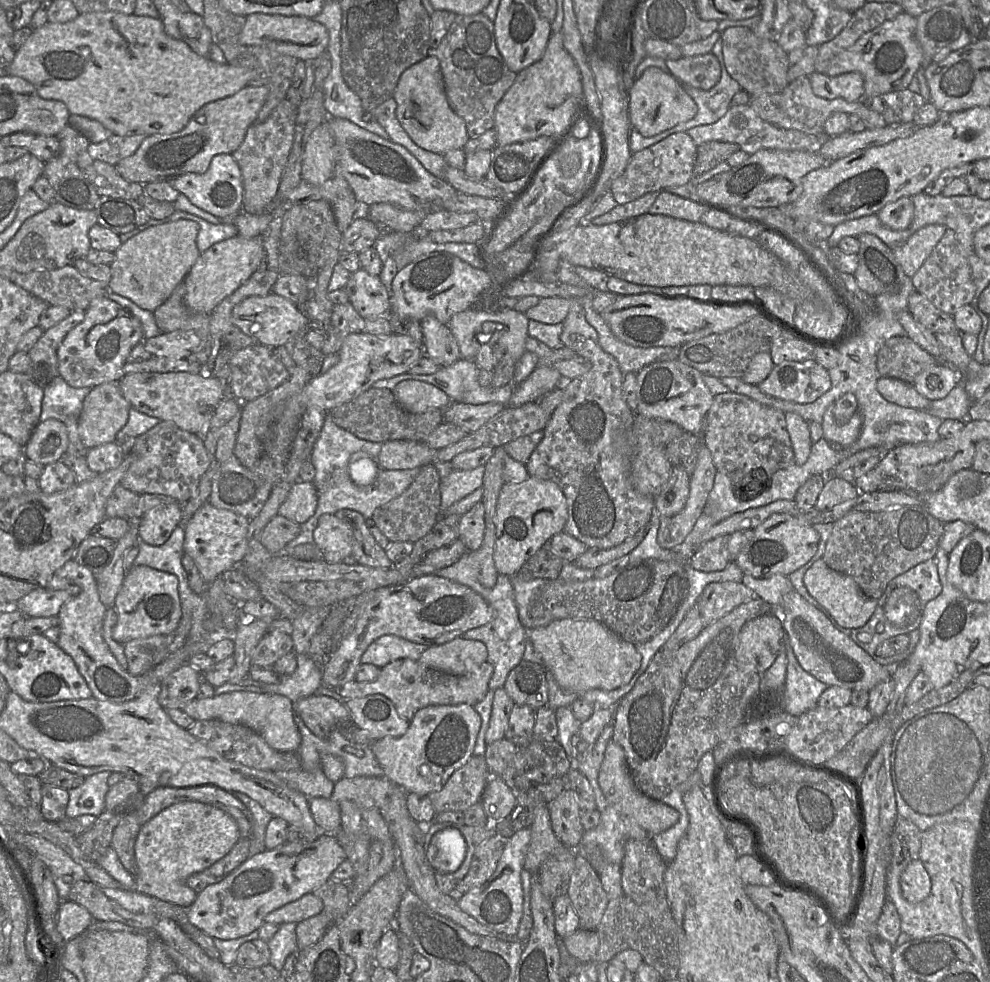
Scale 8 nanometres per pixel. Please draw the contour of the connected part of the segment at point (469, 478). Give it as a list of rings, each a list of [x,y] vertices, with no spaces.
[[[485,466],[473,470],[453,470],[440,481],[441,517],[454,503],[482,488]]]

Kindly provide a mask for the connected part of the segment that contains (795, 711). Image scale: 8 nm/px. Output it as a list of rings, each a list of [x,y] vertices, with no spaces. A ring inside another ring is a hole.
[[[785,630],[783,643],[788,664],[784,696],[778,707],[780,711],[799,717],[818,706],[818,700],[828,686],[800,665]]]

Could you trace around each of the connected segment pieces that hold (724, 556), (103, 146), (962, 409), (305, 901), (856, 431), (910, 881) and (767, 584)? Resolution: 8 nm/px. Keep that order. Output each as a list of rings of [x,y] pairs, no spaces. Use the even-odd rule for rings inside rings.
[[[730,535],[718,536],[701,544],[689,560],[690,566],[701,572],[715,572],[730,563],[728,540]]]
[[[112,135],[100,143],[90,143],[87,152],[94,160],[116,166],[122,159],[133,155],[143,140],[151,135]]]
[[[960,381],[944,399],[931,401],[925,411],[941,420],[965,420],[971,405],[964,381]]]
[[[307,893],[299,899],[271,911],[264,922],[281,925],[283,923],[300,923],[323,911],[323,902],[313,893]]]
[[[833,403],[827,408],[823,417],[823,438],[828,442],[835,442],[843,448],[848,448],[858,440],[862,425],[863,418],[858,412],[845,425],[838,425],[834,418]]]
[[[920,859],[912,860],[900,877],[903,897],[910,903],[923,901],[930,893],[931,879]]]
[[[744,574],[742,582],[754,591],[755,597],[769,603],[774,609],[780,609],[784,595],[794,589],[789,578],[782,574],[762,579]]]

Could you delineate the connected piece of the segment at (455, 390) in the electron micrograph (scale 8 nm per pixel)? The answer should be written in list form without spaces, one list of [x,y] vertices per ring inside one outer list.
[[[460,359],[450,366],[440,367],[435,373],[430,375],[404,373],[394,376],[392,378],[378,380],[372,385],[372,387],[388,388],[392,391],[396,387],[396,385],[402,381],[418,380],[440,388],[450,397],[452,402],[461,402],[473,405],[497,402],[504,405],[508,405],[508,402],[512,396],[514,384],[508,383],[507,385],[502,386],[500,388],[493,388],[490,386],[482,387],[478,383],[479,372],[480,369],[475,364],[474,360]]]

